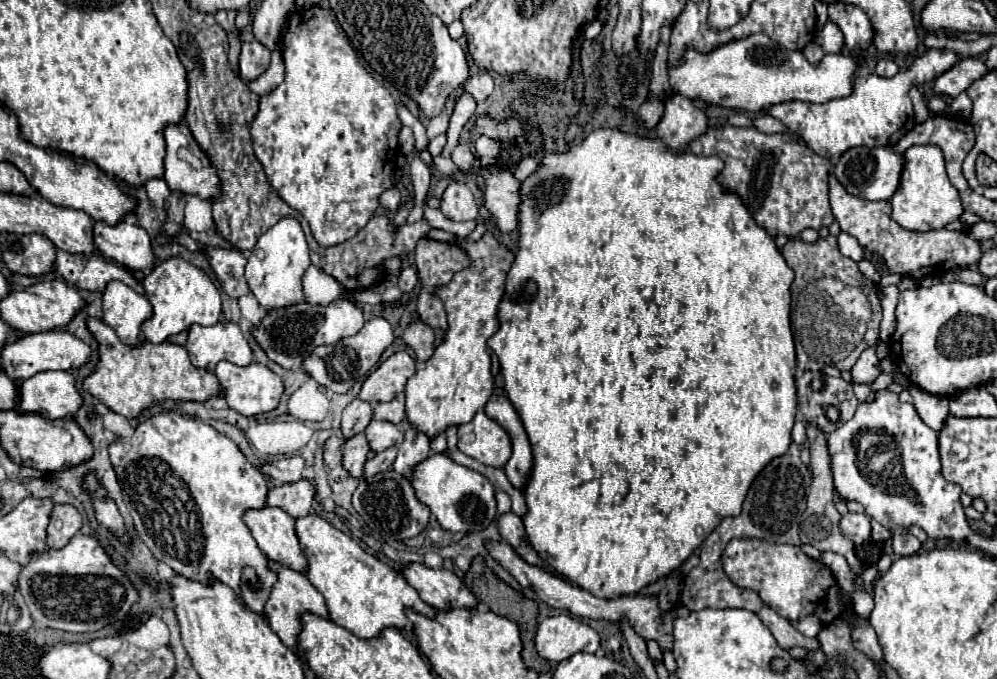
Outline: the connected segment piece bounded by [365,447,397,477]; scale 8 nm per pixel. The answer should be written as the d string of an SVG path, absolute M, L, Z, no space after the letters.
M389 447L389 449L377 453L373 459L367 461L367 465L365 465L365 477L373 477L373 475L389 469L391 463L395 461L395 457L397 457L397 447Z

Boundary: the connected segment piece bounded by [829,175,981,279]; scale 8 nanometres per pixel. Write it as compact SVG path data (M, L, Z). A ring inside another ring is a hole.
M833 175L829 177L829 197L833 217L841 225L841 231L853 235L863 249L883 257L889 273L899 273L913 279L927 275L941 277L949 269L967 269L981 259L981 241L973 239L965 229L931 229L923 233L907 231L891 219L889 201L861 201L859 197L849 195Z

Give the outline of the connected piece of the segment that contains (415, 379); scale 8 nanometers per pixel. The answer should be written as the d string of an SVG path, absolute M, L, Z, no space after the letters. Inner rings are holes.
M485 231L479 241L457 243L469 257L469 267L457 271L447 285L435 289L435 295L443 301L447 311L447 331L441 345L425 361L425 367L409 377L407 395L407 419L425 429L427 437L443 433L449 425L461 425L473 419L477 409L483 409L485 401L493 393L491 357L487 339L497 331L499 303L505 295L505 279L515 259L515 249L507 249L491 231Z

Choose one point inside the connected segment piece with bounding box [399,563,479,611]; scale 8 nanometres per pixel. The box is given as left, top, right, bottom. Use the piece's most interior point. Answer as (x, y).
(440, 588)

